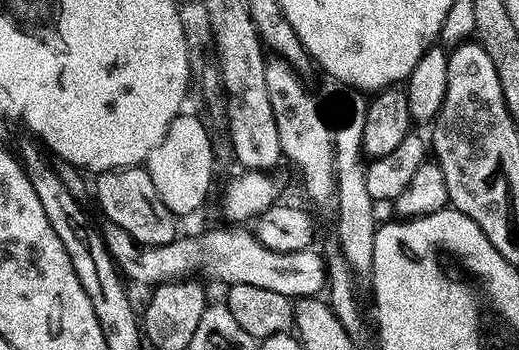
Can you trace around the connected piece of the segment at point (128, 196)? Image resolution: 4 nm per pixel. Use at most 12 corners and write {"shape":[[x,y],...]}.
{"shape":[[142,167],[104,171],[95,194],[136,243],[175,242],[173,215]]}

